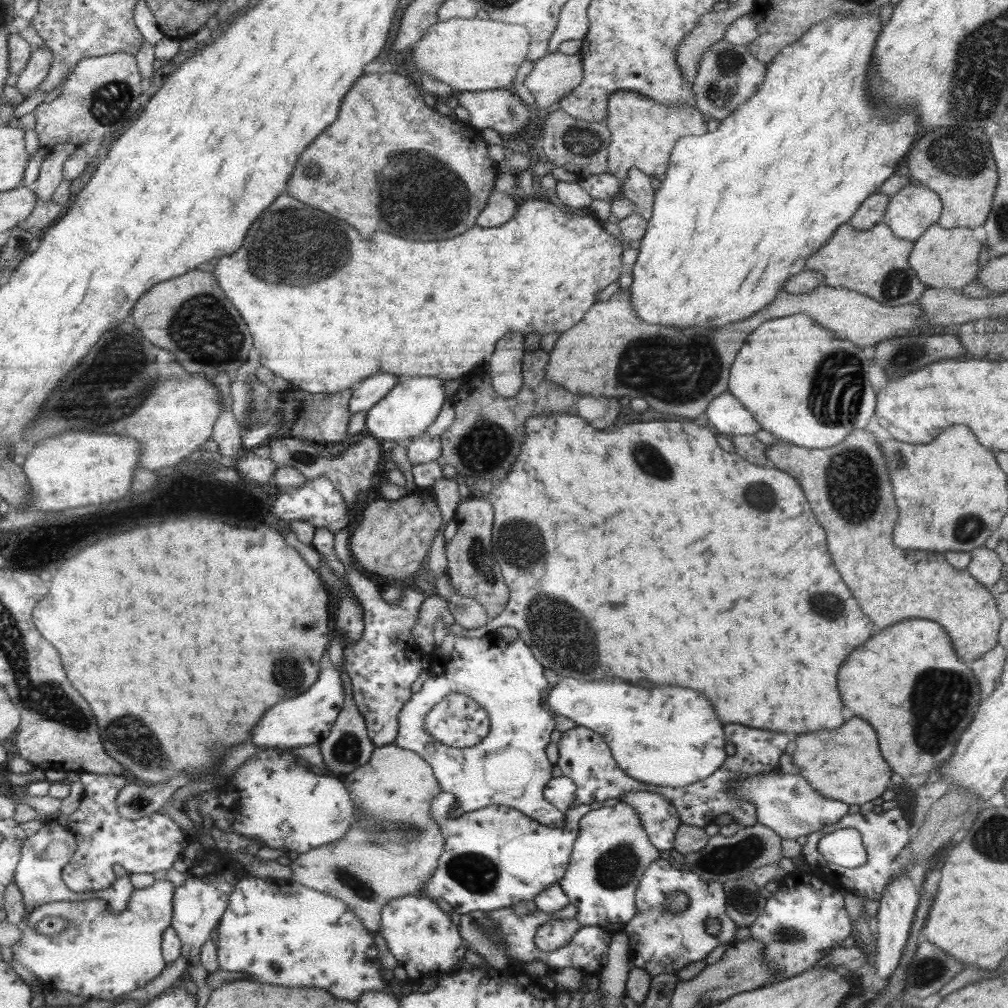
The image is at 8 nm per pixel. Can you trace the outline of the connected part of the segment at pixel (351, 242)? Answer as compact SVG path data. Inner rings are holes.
M282 194L274 200L272 206L268 206L268 210L262 212L260 220L256 220L256 224L250 226L242 248L230 256L221 256L218 259L212 276L216 278L219 286L222 286L222 290L238 308L246 326L250 328L254 346L260 350L260 356L262 356L260 358L262 365L269 368L276 376L288 380L298 389L312 394L336 393L354 388L365 378L374 376L378 372L388 372L399 378L431 376L444 381L452 380L462 377L479 364L488 362L496 343L508 332L518 332L524 336L536 333L542 337L548 333L562 334L569 330L584 318L588 309L598 300L598 294L606 286L619 281L620 275L626 270L621 259L625 247L614 235L608 234L603 222L599 221L588 208L570 209L570 211L571 215L564 214L558 206L550 203L549 200L546 201L540 195L524 200L506 224L492 228L476 225L452 240L412 242L412 240L402 240L398 236L392 236L388 232L376 232L372 242L364 242L360 234L356 232L356 228L352 228L350 224L344 224L344 220L336 220L334 216L328 216L326 212L310 208L308 204L302 204L294 200L292 196ZM288 298L294 298L294 304L290 304Z

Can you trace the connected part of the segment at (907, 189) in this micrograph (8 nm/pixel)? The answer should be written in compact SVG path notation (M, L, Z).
M911 181L889 197L882 222L901 239L914 242L924 231L939 221L943 204L939 194Z

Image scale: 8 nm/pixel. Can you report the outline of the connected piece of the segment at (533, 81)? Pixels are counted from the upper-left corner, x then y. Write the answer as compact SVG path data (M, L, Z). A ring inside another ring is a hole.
M560 52L540 57L524 80L538 110L548 108L572 92L583 79L582 57Z

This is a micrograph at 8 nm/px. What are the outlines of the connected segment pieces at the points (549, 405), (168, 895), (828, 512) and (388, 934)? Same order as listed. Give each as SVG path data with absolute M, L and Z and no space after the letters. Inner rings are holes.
M540 347L538 350L525 351L521 368L523 386L514 397L504 397L494 392L490 388L490 380L485 379L478 387L476 380L472 380L472 384L468 384L468 396L464 396L464 400L456 400L456 412L464 414L455 414L454 422L439 436L443 445L439 463L442 466L452 465L458 477L485 478L497 486L516 462L516 456L524 442L523 426L527 418L562 412L581 416L588 424L600 430L608 428L616 420L620 412L617 398L572 394L563 386L547 379L545 368L548 363L549 354Z
M156 880L148 888L133 889L128 906L122 912L111 912L105 900L94 898L80 902L54 901L37 906L22 924L19 943L10 946L13 958L40 978L40 991L71 992L88 1000L120 1000L121 996L146 986L165 968L161 953L162 933L171 926L174 888L171 882ZM54 917L64 917L69 922L60 934L48 937L35 931L36 923Z
M856 429L840 444L823 449L804 448L778 438L776 443L766 447L765 453L772 466L794 476L802 484L812 512L828 534L828 550L832 562L836 564L844 584L852 590L858 604L877 629L892 626L906 618L936 621L948 633L955 653L962 662L971 663L982 659L990 649L999 644L999 630L1003 619L998 612L995 596L967 570L954 568L943 554L900 550L892 544L892 532L898 520L898 506L894 502L890 476L877 435L869 430Z
M416 894L394 898L385 904L378 931L382 932L390 952L412 982L420 982L425 976L439 978L451 974L468 949L458 927L452 923L452 916L442 911L433 900Z

